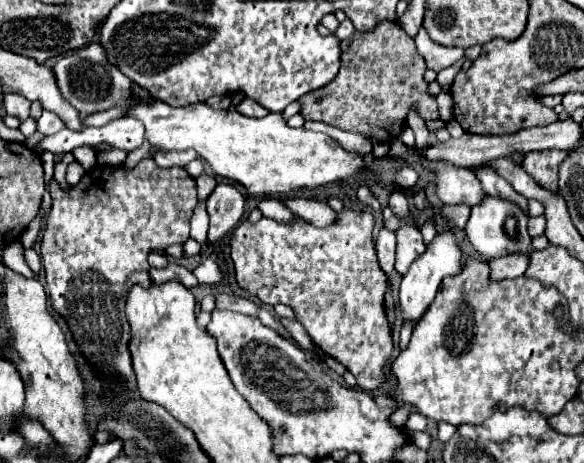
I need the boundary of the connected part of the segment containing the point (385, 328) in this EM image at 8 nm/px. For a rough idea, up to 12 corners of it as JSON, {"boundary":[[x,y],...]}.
{"boundary":[[373,214],[243,222],[237,284],[371,392],[393,352]]}

